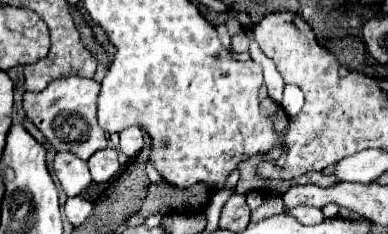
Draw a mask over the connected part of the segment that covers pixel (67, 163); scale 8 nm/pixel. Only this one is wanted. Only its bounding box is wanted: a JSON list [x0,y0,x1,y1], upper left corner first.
[53,151,91,197]

